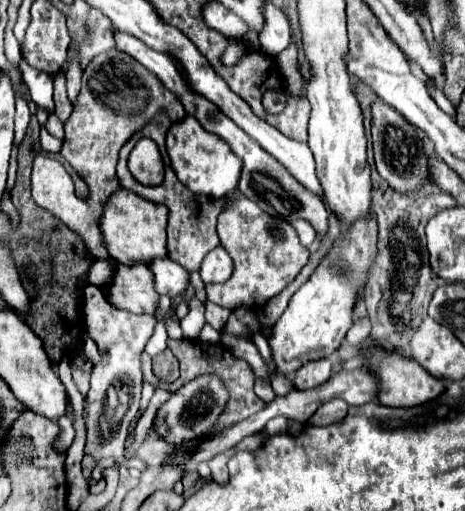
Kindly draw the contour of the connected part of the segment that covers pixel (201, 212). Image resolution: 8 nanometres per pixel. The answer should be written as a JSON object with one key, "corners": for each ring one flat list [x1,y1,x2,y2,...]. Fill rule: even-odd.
{"corners":[[156,113,156,117,152,117,152,121,148,121,148,125,144,125,138,133,134,133,126,143,124,147,120,149,120,157,118,157,118,167,116,167,116,175,118,175,118,181,120,181,120,187,144,197,144,199,152,199,156,203,164,203,170,211,170,221,168,221,168,251,170,251,170,259,180,263,184,269,188,271,198,271,200,265,202,265,202,259,206,257,208,251,212,251,214,247,220,245,218,241,218,233,216,233,216,219,218,215,224,211,226,207,226,197,220,197,220,199,208,199,208,197,198,197,194,195,190,189,186,189,176,173,172,171,170,167,170,161,168,161,168,155,166,155,166,147,164,147,164,139,166,139,166,131,170,129,172,121,166,113],[140,137,150,137,156,141,158,149,162,151,162,159,164,159,164,165,166,165,166,177,164,181,158,185,158,187,146,187,146,185,140,185,138,181,132,181,132,173,128,171,128,155,134,147,134,143,140,139]]}

